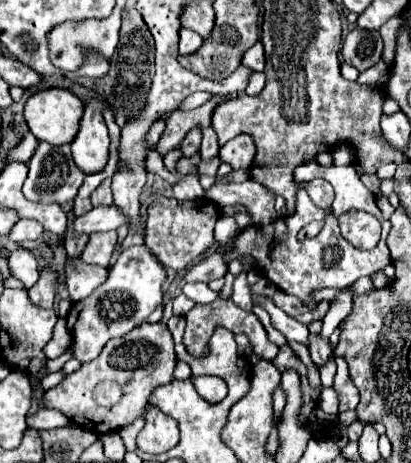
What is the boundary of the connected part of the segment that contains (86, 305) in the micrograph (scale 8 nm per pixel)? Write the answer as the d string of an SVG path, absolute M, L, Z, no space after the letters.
M145 246L123 250L117 258L117 266L111 268L107 282L89 298L73 304L67 314L67 326L75 340L73 356L81 362L91 362L111 338L119 338L145 322L159 322L163 316L163 280L165 268L151 250Z

